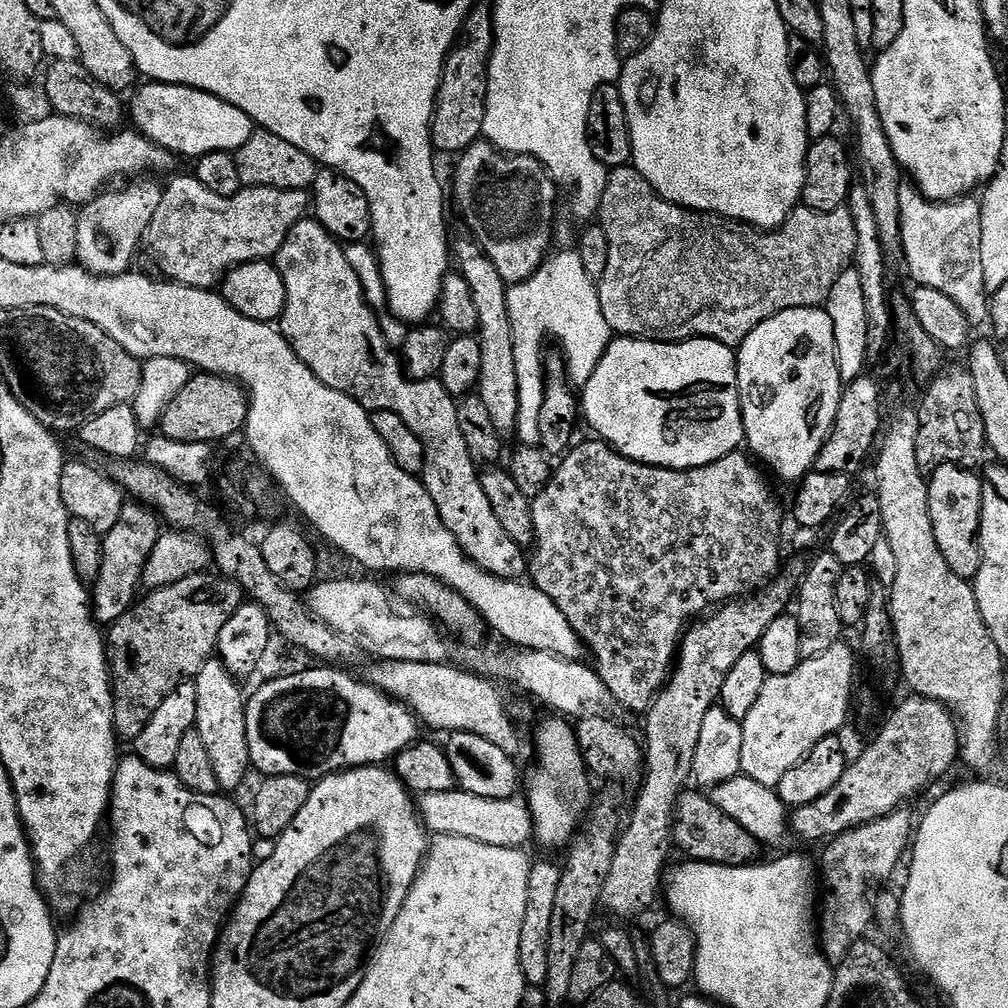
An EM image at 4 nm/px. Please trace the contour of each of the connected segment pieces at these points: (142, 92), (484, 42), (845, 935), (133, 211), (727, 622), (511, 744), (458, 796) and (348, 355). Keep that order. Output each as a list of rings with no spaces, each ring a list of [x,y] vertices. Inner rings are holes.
[[[142,84],[135,89],[137,92],[132,104],[130,100],[130,120],[136,123],[133,124],[135,131],[141,132],[147,140],[154,141],[173,156],[199,158],[215,152],[235,154],[250,141],[254,121],[242,110],[238,110],[238,106],[230,106],[230,102],[214,94],[181,84]]]
[[[478,2],[468,11],[460,27],[458,43],[448,53],[440,89],[436,95],[436,115],[432,118],[432,146],[437,153],[465,152],[484,135],[486,94],[488,93],[488,59],[492,56],[492,5]]]
[[[897,810],[889,816],[878,818],[869,824],[863,824],[850,831],[842,833],[841,836],[827,841],[828,849],[818,860],[818,884],[822,889],[822,899],[818,904],[818,939],[820,951],[828,959],[828,963],[835,966],[846,958],[846,954],[854,951],[856,943],[869,935],[868,927],[874,924],[874,900],[868,897],[868,883],[872,875],[888,876],[896,868],[896,863],[904,856],[904,851],[909,851],[910,841],[914,836],[912,828],[912,816],[908,810]]]
[[[132,178],[127,181],[123,186],[112,186],[107,190],[100,193],[100,195],[94,197],[89,204],[83,205],[76,212],[77,224],[78,224],[78,246],[77,246],[77,256],[79,267],[85,268],[87,272],[93,272],[95,276],[121,276],[124,272],[129,271],[133,267],[132,259],[136,256],[136,251],[139,250],[140,244],[142,248],[142,241],[147,237],[148,227],[150,222],[154,218],[154,210],[158,210],[158,202],[162,202],[162,194],[164,193],[164,188],[162,184],[159,184],[159,179],[156,178]]]
[[[792,559],[796,560],[789,564],[787,561],[779,575],[759,590],[739,602],[719,605],[711,615],[693,623],[685,631],[674,659],[672,675],[643,717],[644,778],[635,793],[632,817],[629,820],[627,817],[626,827],[616,841],[614,862],[606,886],[602,886],[600,899],[600,908],[617,916],[620,919],[617,921],[628,922],[624,920],[642,915],[647,908],[655,906],[656,895],[659,892],[661,895],[662,881],[666,876],[664,863],[668,860],[668,851],[674,848],[672,826],[676,819],[676,804],[680,793],[685,791],[687,784],[684,783],[694,776],[692,767],[698,750],[698,737],[702,734],[702,721],[711,708],[717,707],[722,682],[726,682],[726,674],[730,674],[734,662],[759,645],[762,634],[766,634],[766,626],[770,626],[774,618],[789,611],[806,567],[805,561],[800,561],[803,559]]]
[[[376,660],[369,663],[367,683],[377,688],[383,696],[389,696],[398,704],[407,704],[408,709],[413,712],[417,721],[428,728],[433,728],[436,732],[451,734],[453,732],[473,732],[478,734],[478,738],[487,738],[489,742],[494,742],[501,750],[506,750],[506,754],[513,758],[531,755],[532,748],[530,740],[524,737],[522,729],[516,725],[516,720],[512,717],[512,712],[508,709],[508,704],[504,701],[504,696],[500,693],[501,685],[493,682],[483,674],[475,671],[463,672],[460,668],[451,668],[451,663],[427,664],[426,662],[394,662],[393,660]]]
[[[453,790],[446,794],[426,794],[419,797],[418,815],[427,831],[436,836],[457,836],[474,838],[474,842],[486,842],[486,846],[506,846],[507,848],[524,848],[527,840],[533,839],[532,821],[528,814],[527,803],[523,799],[513,798],[478,798],[478,794]]]
[[[314,218],[299,220],[286,234],[286,242],[276,251],[274,263],[282,274],[282,282],[286,286],[286,306],[279,318],[278,327],[281,334],[290,342],[294,354],[314,370],[314,374],[330,390],[338,390],[354,402],[367,408],[369,413],[393,412],[418,434],[424,447],[424,470],[422,479],[424,488],[434,498],[434,506],[438,506],[438,514],[454,534],[458,546],[469,559],[473,560],[484,572],[497,576],[502,580],[520,580],[526,572],[525,549],[512,541],[506,530],[494,518],[494,510],[490,510],[490,501],[482,491],[478,466],[470,458],[470,450],[466,450],[466,438],[462,438],[462,430],[458,426],[457,401],[435,380],[410,380],[400,367],[399,355],[382,338],[382,330],[378,326],[378,318],[372,307],[362,294],[362,284],[358,282],[358,274],[354,274],[354,266],[346,262],[344,244],[333,238]]]

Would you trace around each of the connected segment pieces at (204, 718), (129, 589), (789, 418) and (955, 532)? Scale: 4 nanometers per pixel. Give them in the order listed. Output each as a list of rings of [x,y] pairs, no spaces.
[[[218,658],[210,659],[206,666],[202,666],[194,683],[198,694],[195,728],[198,734],[202,734],[206,750],[210,750],[210,763],[218,777],[218,786],[225,793],[232,794],[252,768],[250,746],[246,742],[246,692],[236,685],[239,684],[237,677],[232,676]]]
[[[139,502],[125,503],[122,515],[110,530],[103,536],[102,571],[96,583],[91,585],[90,599],[92,614],[97,624],[110,626],[122,618],[137,603],[136,591],[141,591],[144,579],[144,567],[150,558],[150,550],[154,550],[154,542],[158,542],[162,531],[162,521],[147,504]]]
[[[823,307],[795,308],[766,318],[766,322],[758,325],[738,346],[736,369],[747,451],[765,469],[773,468],[782,479],[803,480],[813,471],[818,454],[832,433],[840,405],[842,381],[838,374],[834,324],[830,322],[830,314]]]
[[[944,464],[940,468],[931,469],[928,480],[928,501],[930,502],[930,522],[934,522],[934,538],[938,538],[938,550],[942,550],[942,558],[963,580],[972,582],[980,574],[980,507],[982,506],[982,483],[979,475],[967,472],[967,467],[958,464]]]

